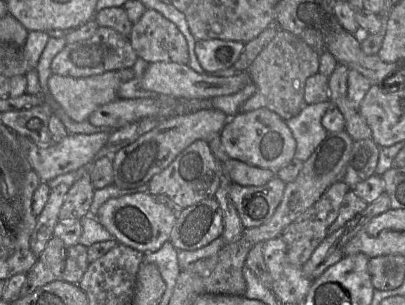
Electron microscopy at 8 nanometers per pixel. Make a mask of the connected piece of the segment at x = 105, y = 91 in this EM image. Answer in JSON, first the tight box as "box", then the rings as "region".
{"box":[48,71,121,122],"region":[[[117,71],[85,78],[52,74],[48,90],[73,121],[82,122],[100,106],[117,99],[121,83]]]}

